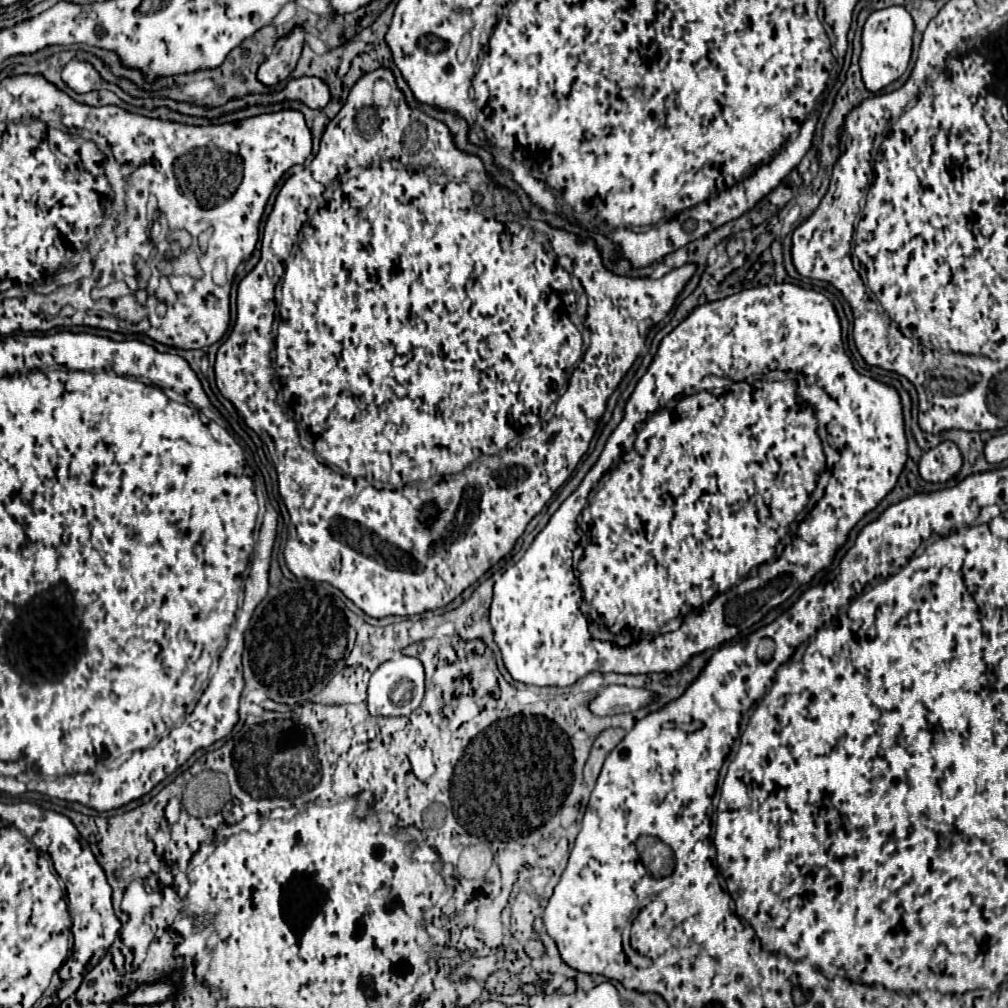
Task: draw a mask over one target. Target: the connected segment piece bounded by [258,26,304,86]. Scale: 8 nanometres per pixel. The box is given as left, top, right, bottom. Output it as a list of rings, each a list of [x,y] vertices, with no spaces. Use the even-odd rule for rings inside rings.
[[[294,26],[288,36],[278,38],[270,56],[260,64],[258,80],[268,86],[272,86],[280,80],[286,80],[292,74],[292,70],[302,54],[302,48],[304,48],[304,28]]]

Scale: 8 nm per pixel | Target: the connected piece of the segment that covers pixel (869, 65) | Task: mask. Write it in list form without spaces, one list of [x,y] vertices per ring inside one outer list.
[[[888,6],[876,10],[868,16],[862,32],[862,80],[870,92],[878,92],[896,78],[900,78],[910,62],[912,54],[912,36],[914,36],[914,20],[906,12],[904,6]]]

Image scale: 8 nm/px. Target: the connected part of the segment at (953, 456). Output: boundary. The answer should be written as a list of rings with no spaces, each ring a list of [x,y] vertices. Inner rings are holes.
[[[940,442],[920,458],[920,476],[926,482],[946,482],[962,466],[960,450],[954,442]]]

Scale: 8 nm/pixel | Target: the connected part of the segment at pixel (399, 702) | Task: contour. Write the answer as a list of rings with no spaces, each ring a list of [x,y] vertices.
[[[394,656],[378,666],[368,684],[368,710],[372,716],[406,716],[418,708],[424,696],[424,668],[420,660],[410,656]]]

